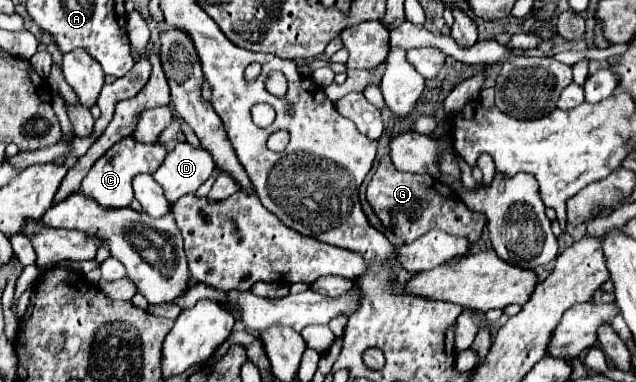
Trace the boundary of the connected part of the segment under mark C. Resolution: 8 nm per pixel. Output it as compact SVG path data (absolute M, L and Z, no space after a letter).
M126 136L120 142L116 142L102 158L96 160L96 164L90 168L88 176L82 180L80 190L88 196L92 196L96 202L100 202L104 208L122 208L130 206L134 200L132 194L132 180L138 174L154 174L160 164L164 162L168 150L160 142L138 142L134 136Z

